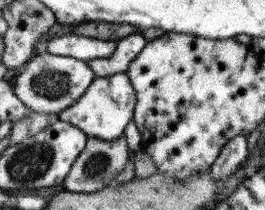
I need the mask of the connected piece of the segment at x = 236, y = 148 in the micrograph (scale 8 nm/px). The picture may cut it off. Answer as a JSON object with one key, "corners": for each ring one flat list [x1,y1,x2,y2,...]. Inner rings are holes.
{"corners":[[239,134,224,145,220,155,211,166,214,181,222,181,222,178,228,178,232,173,238,171,238,167,244,163,248,156,247,137,248,134]]}

